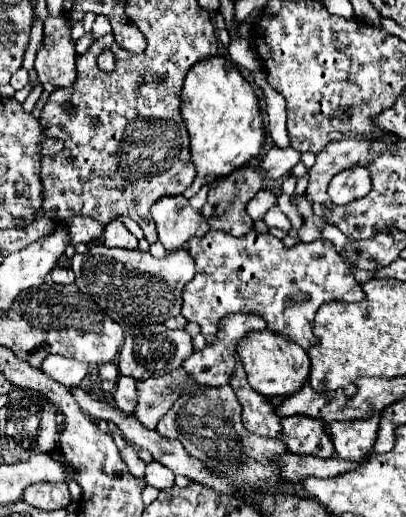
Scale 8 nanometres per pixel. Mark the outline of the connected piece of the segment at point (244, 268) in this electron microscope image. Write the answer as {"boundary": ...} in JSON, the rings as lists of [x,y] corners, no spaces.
{"boundary":[[[211,229],[205,237],[193,237],[187,243],[187,251],[191,253],[197,273],[193,281],[189,281],[183,289],[183,305],[181,315],[187,321],[195,321],[201,327],[201,333],[205,341],[211,345],[217,339],[219,321],[231,313],[251,313],[263,317],[267,323],[267,329],[277,335],[285,335],[291,341],[299,343],[305,351],[309,351],[313,345],[317,345],[317,339],[313,335],[313,319],[317,309],[323,303],[329,301],[361,301],[365,299],[365,293],[361,289],[361,283],[353,277],[351,265],[337,253],[335,245],[325,239],[317,239],[313,243],[295,243],[293,247],[285,247],[277,237],[273,235],[257,235],[255,231],[249,231],[243,237],[233,237],[229,233]]]}

